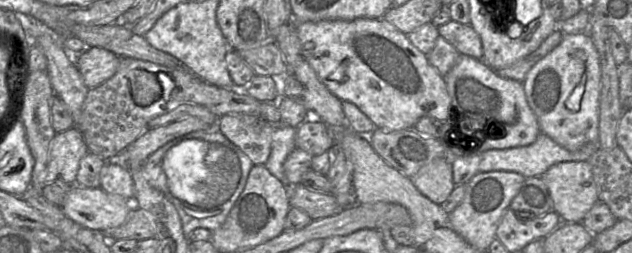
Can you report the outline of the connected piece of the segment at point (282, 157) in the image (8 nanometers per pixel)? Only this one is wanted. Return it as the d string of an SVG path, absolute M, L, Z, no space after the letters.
M273 125L272 149L264 166L290 190L292 186L296 185L289 185L284 173L283 165L289 154L297 148L296 128L289 125Z

